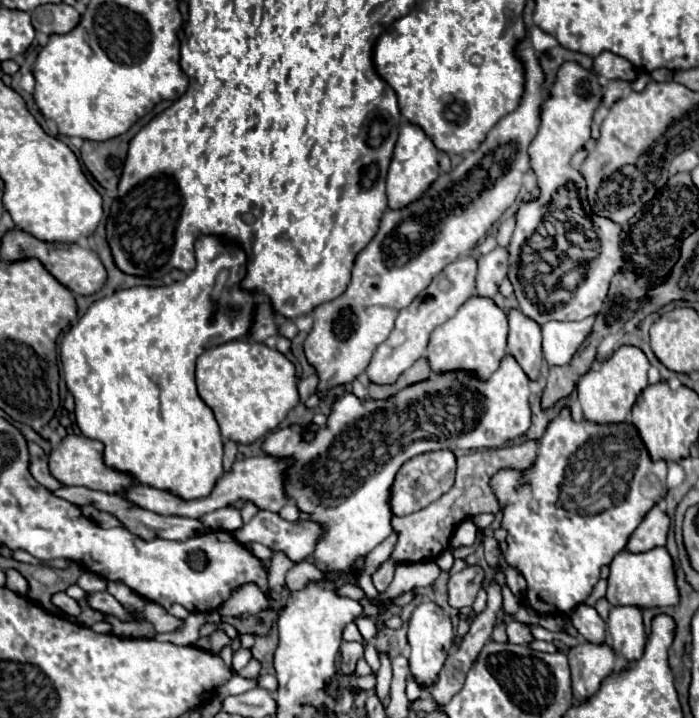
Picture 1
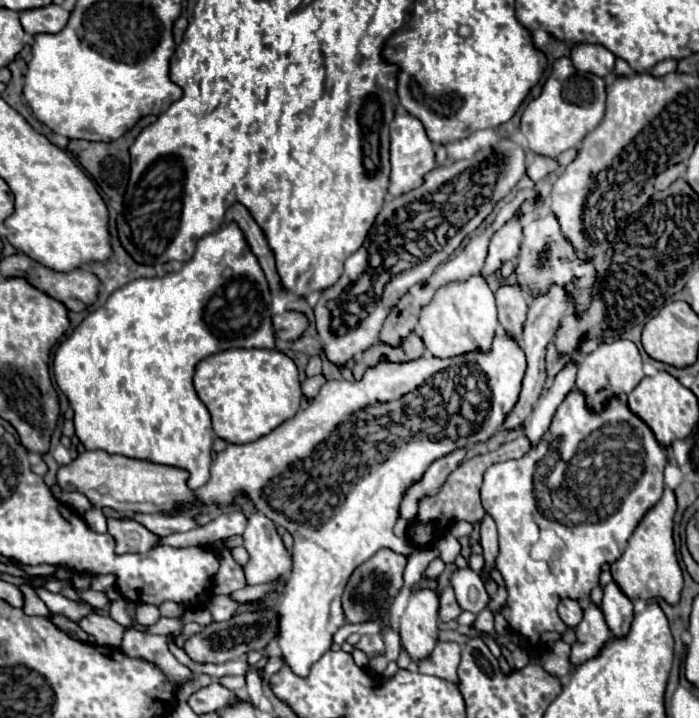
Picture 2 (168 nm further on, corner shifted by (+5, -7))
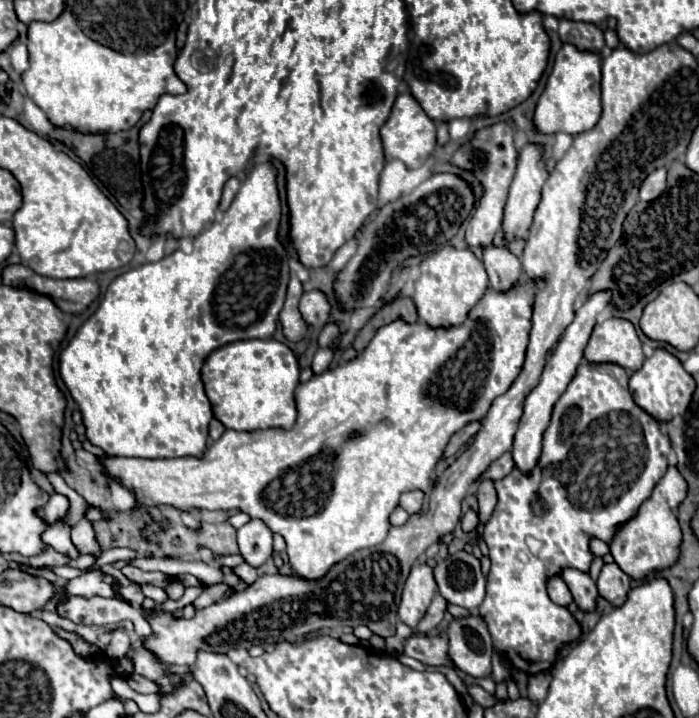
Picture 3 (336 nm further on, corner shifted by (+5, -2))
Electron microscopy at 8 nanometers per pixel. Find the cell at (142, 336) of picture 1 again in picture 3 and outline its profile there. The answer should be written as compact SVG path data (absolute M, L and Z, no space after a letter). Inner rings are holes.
M258 163L254 165L246 177L240 181L240 189L224 213L222 221L214 221L208 229L204 229L200 235L194 239L194 249L192 253L184 251L174 251L166 257L162 257L156 263L144 263L136 269L130 269L122 275L118 275L106 289L106 295L96 309L96 313L78 329L70 345L62 351L60 355L60 377L66 383L70 395L74 401L80 405L84 425L86 425L86 437L90 443L102 447L108 455L118 455L118 457L142 457L142 459L170 459L170 457L196 457L202 455L206 449L206 439L208 439L208 423L212 419L212 407L210 401L204 393L202 379L200 379L200 369L204 365L204 359L218 347L242 341L242 339L270 339L276 331L278 323L278 313L282 311L284 299L286 299L286 289L290 283L290 267L288 267L288 251L286 245L278 239L280 233L280 217L282 217L282 205L280 205L280 195L276 187L276 167L268 163Z

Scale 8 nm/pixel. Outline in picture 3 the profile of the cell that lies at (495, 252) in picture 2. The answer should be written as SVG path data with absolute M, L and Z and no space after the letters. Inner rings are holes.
M526 143L520 151L516 175L510 185L508 203L504 209L502 227L508 239L516 239L528 233L546 179L548 171L542 165L542 145Z

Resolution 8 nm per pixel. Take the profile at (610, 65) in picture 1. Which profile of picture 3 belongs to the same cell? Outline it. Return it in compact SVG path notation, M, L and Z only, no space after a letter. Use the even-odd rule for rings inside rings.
M560 19L558 35L562 43L572 43L582 51L602 51L604 47L604 35L594 23Z

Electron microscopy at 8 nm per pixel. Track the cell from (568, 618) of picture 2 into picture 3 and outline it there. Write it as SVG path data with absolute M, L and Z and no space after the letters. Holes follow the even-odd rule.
M558 575L550 577L548 583L546 583L546 587L548 587L548 595L550 595L550 599L552 599L554 603L558 603L558 605L562 605L562 607L568 607L568 603L572 601L572 595L570 595L566 583L564 583Z

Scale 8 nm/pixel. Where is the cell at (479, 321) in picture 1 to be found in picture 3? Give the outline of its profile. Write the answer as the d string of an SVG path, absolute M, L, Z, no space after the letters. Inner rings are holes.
M444 245L420 261L420 277L414 283L414 303L420 319L432 323L432 327L460 325L464 315L468 315L468 307L474 307L480 301L486 287L488 275L480 259L468 247L456 249L452 245Z

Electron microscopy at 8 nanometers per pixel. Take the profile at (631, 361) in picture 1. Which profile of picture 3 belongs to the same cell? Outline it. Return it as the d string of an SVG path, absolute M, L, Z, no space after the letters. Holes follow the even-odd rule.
M610 317L594 327L584 357L590 363L618 363L628 373L636 371L644 361L642 343L634 325L620 317Z

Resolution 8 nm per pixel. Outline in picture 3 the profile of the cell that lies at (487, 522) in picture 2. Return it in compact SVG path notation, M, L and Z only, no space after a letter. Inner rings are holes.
M484 479L478 487L478 503L480 503L480 521L488 521L488 515L492 515L494 507L496 507L496 489L494 489L494 481L492 479Z

